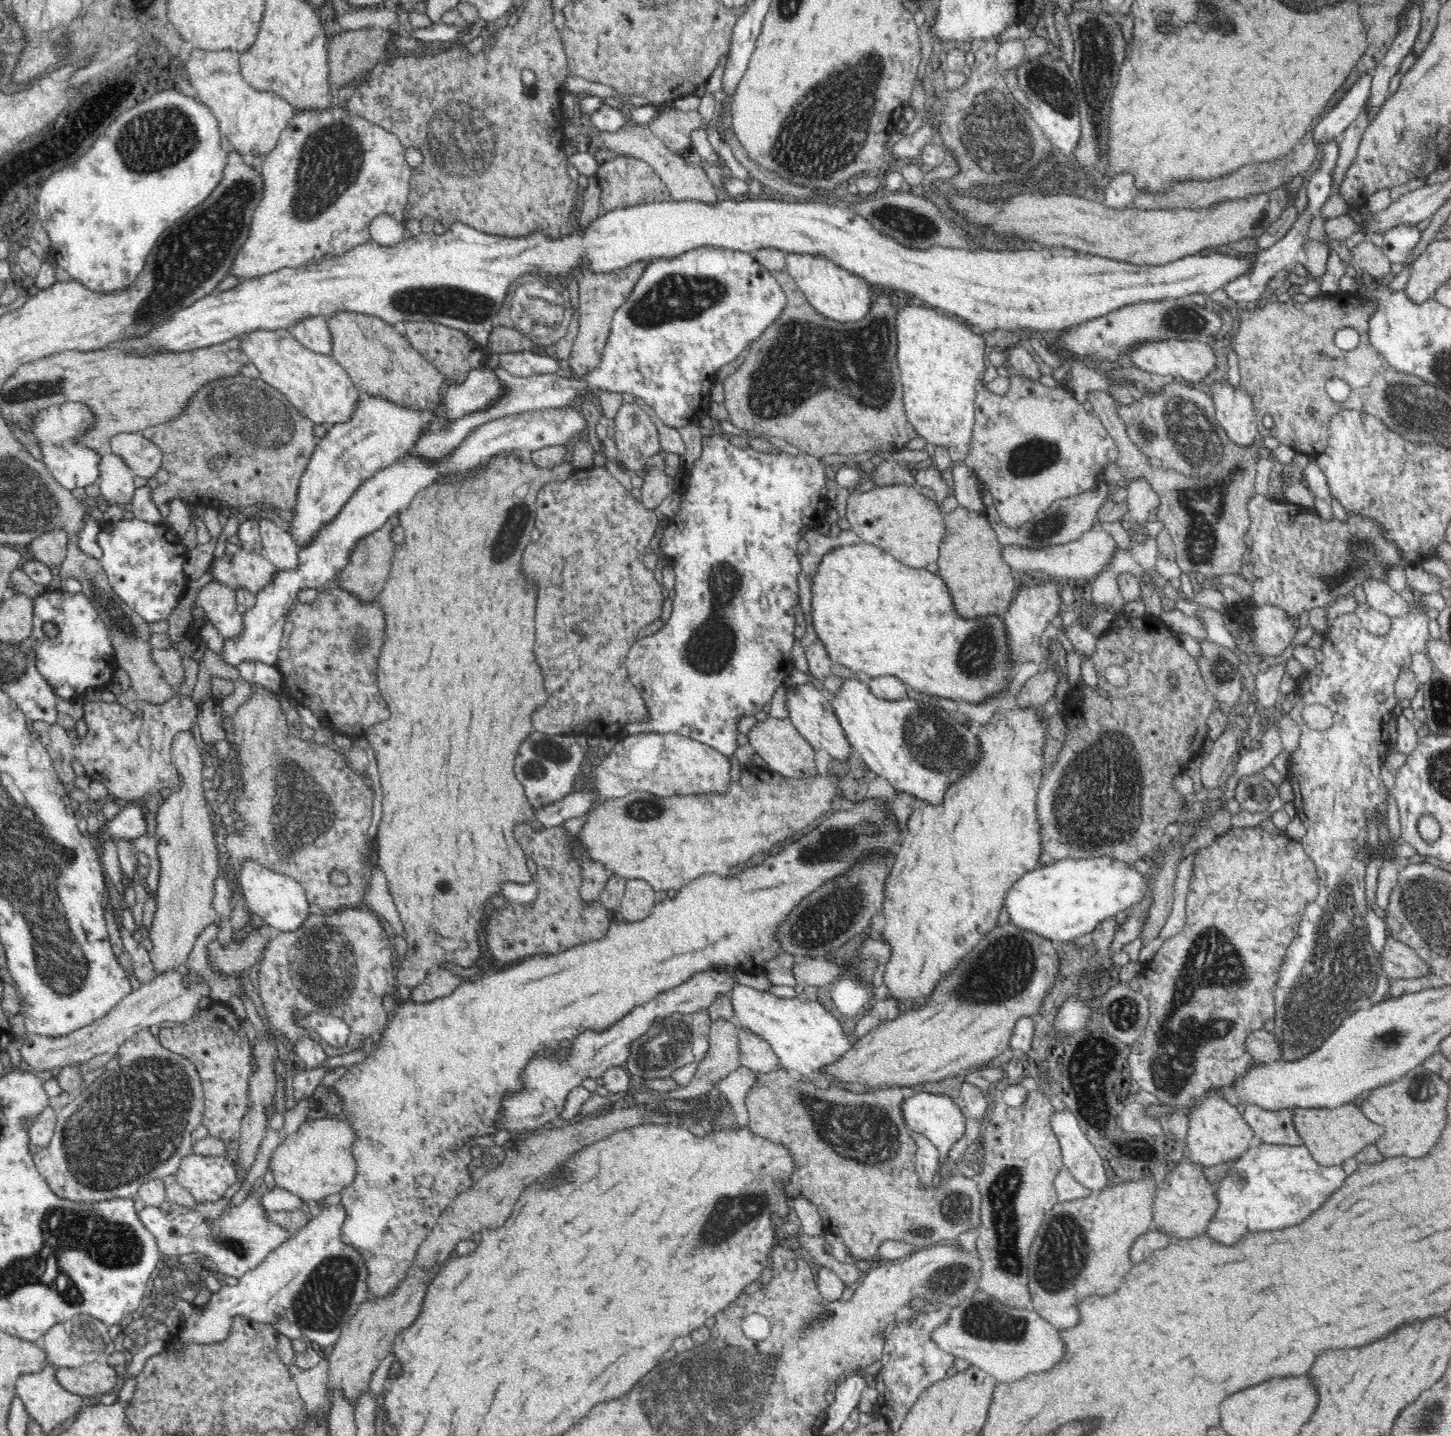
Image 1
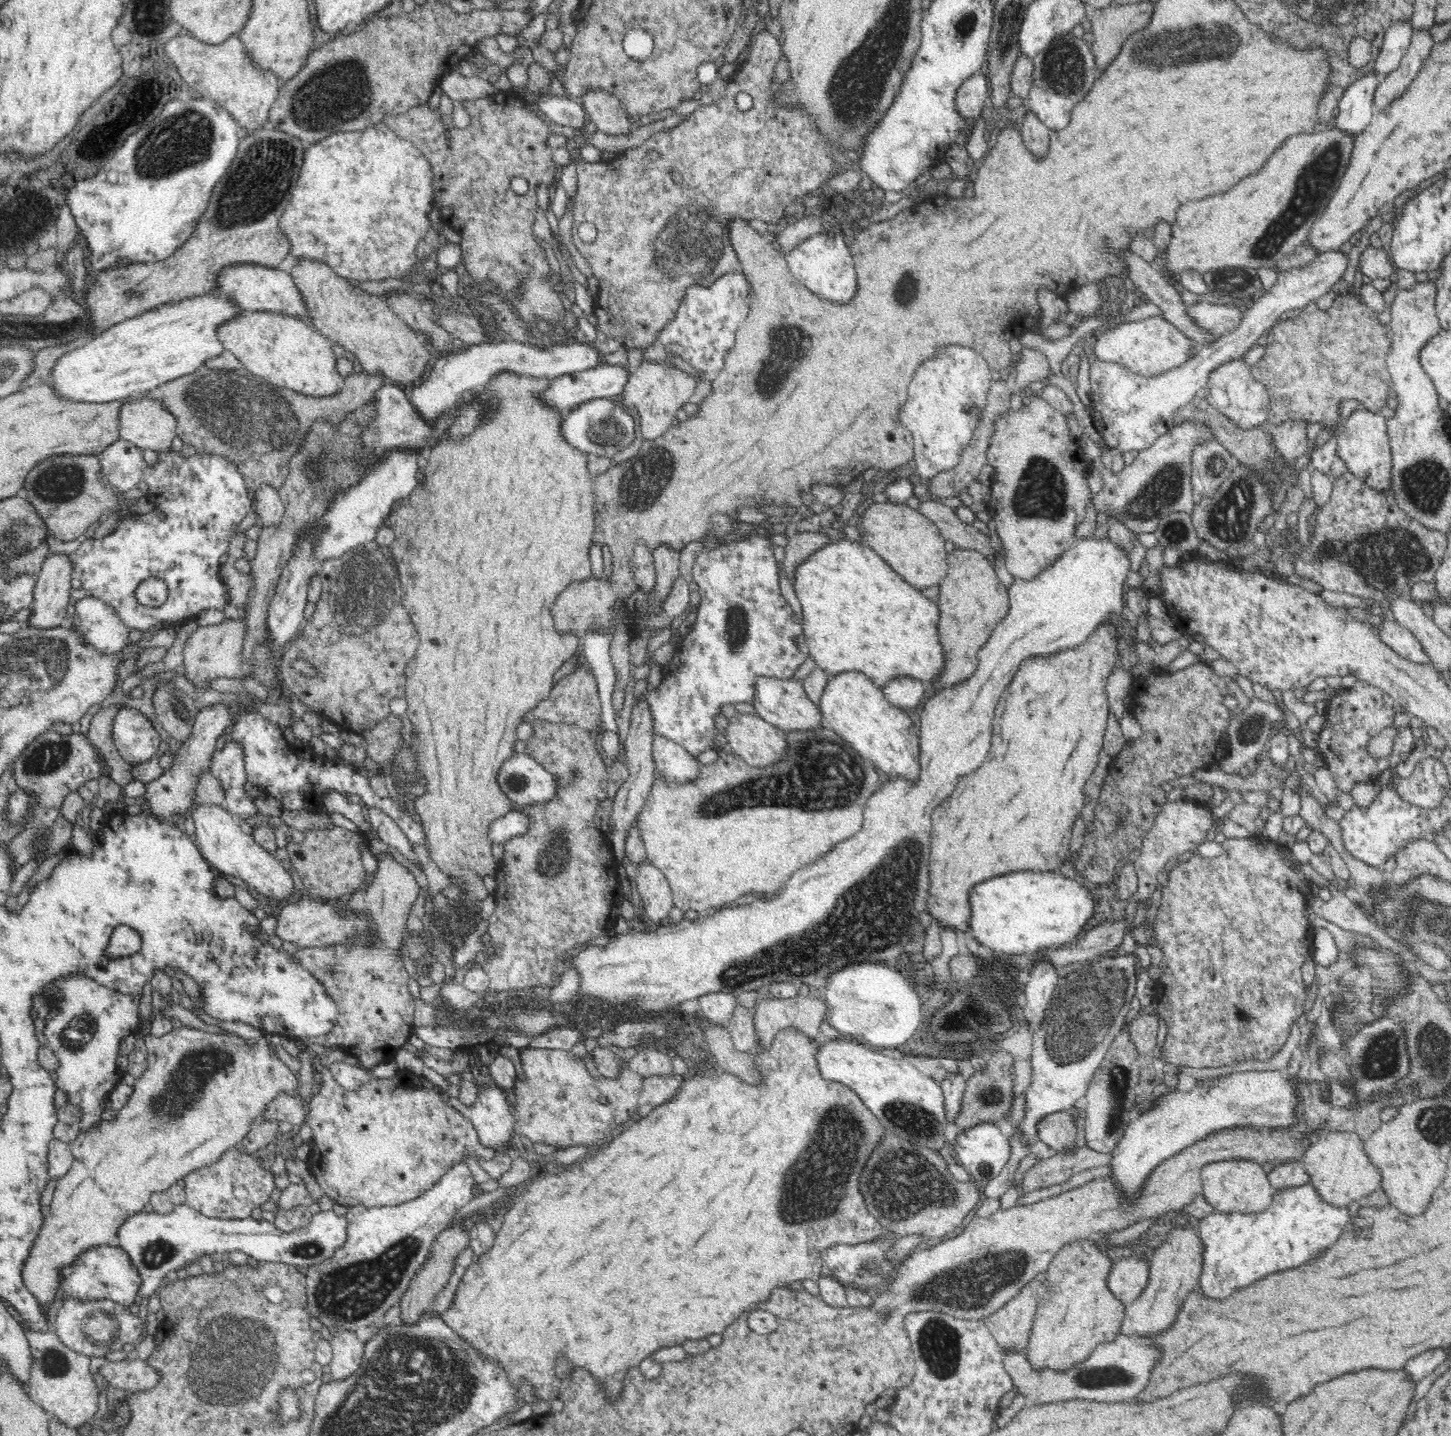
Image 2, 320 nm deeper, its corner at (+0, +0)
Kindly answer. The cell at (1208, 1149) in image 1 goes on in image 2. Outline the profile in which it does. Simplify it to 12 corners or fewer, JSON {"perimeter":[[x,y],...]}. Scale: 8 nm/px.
{"perimeter":[[1253,1160],[1202,1168],[1202,1194],[1217,1212],[1262,1212],[1268,1174]]}

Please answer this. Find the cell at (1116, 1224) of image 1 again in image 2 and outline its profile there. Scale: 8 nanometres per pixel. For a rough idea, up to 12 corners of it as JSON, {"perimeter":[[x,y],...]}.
{"perimeter":[[1094,1237],[1046,1268],[1027,1347],[1068,1371],[1120,1334]]}

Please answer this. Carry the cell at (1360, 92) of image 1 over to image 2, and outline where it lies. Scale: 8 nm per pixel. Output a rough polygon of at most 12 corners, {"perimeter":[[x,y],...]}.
{"perimeter":[[1409,20],[1383,35],[1372,73],[1395,71],[1413,40]]}

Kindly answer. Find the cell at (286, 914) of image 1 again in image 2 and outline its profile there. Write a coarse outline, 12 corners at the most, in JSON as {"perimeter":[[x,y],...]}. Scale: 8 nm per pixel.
{"perimeter":[[225,806],[191,813],[213,870],[273,902],[297,882]]}

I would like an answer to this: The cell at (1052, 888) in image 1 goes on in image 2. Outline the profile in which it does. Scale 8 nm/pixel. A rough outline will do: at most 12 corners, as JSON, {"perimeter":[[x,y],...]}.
{"perimeter":[[1059,870],[970,890],[970,932],[996,955],[1075,942],[1094,896]]}

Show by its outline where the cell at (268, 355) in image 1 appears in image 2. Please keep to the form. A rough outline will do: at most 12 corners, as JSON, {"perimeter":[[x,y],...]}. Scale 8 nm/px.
{"perimeter":[[242,311],[225,350],[269,385],[316,398],[344,388],[333,342],[296,316]]}

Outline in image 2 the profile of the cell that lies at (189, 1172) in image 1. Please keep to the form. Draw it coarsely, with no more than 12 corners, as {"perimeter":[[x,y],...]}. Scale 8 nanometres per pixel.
{"perimeter":[[235,1148],[186,1174],[185,1204],[248,1218],[276,1175]]}

